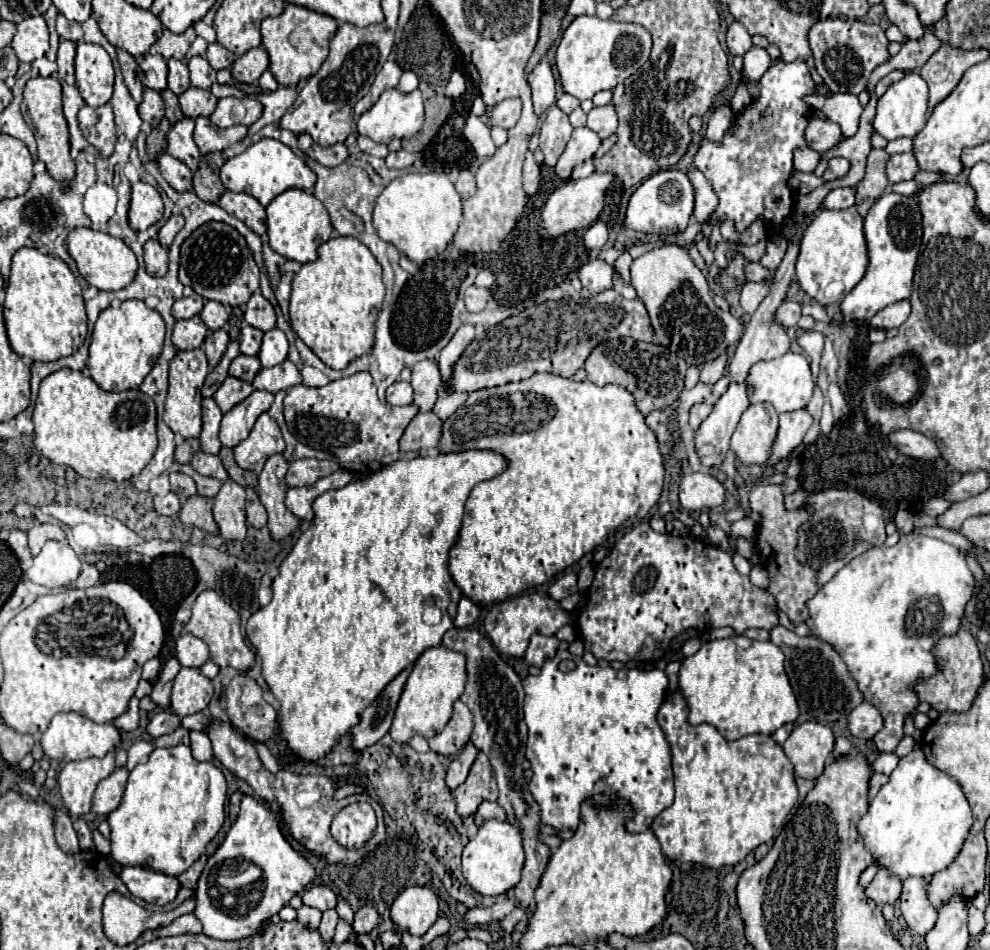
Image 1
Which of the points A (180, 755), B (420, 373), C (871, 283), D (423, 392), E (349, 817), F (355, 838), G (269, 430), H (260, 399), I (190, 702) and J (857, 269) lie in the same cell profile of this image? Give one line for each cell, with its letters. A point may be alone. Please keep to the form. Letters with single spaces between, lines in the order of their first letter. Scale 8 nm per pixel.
A
B D
C
E F
G
H
I
J

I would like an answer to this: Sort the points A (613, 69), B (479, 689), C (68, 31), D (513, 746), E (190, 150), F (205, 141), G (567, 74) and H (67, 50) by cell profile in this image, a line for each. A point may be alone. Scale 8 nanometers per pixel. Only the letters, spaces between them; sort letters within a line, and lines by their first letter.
A G
B D
C
E
F
H

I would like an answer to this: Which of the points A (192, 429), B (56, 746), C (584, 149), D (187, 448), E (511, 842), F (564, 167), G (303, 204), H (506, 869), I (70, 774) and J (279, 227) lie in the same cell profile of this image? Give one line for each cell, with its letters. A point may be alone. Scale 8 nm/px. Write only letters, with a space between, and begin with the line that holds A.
A
B
C F
D
E H
G J
I

